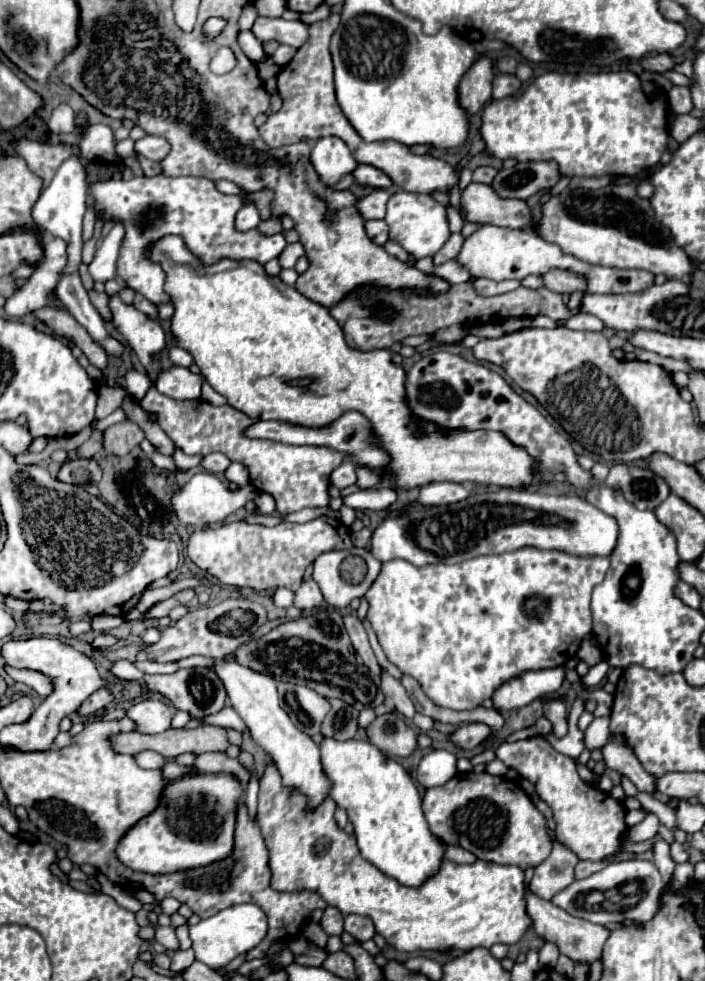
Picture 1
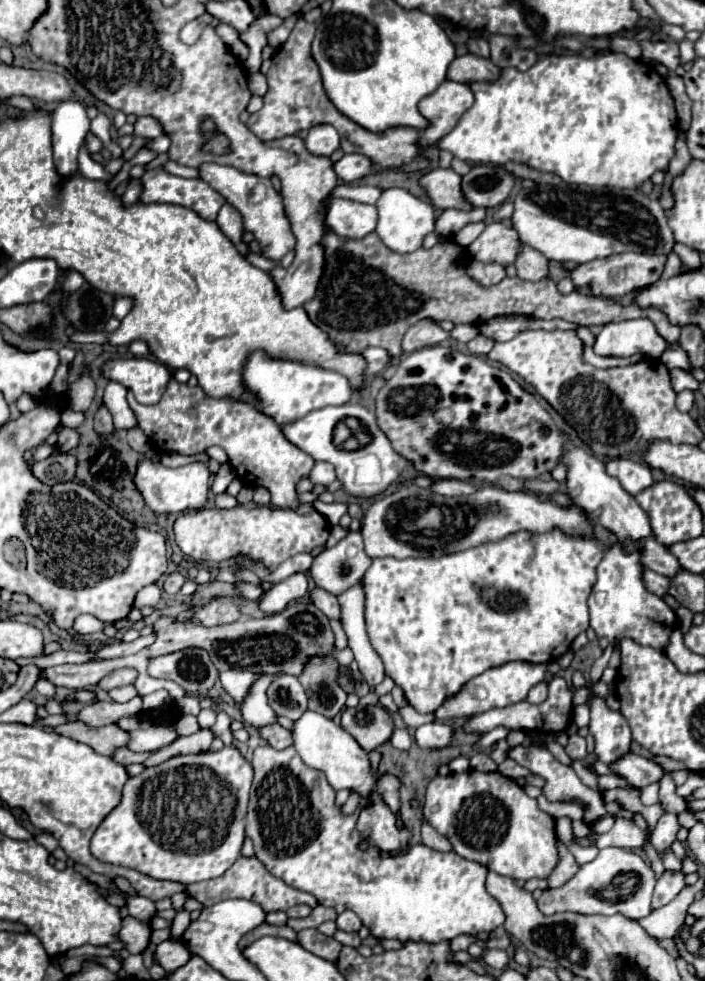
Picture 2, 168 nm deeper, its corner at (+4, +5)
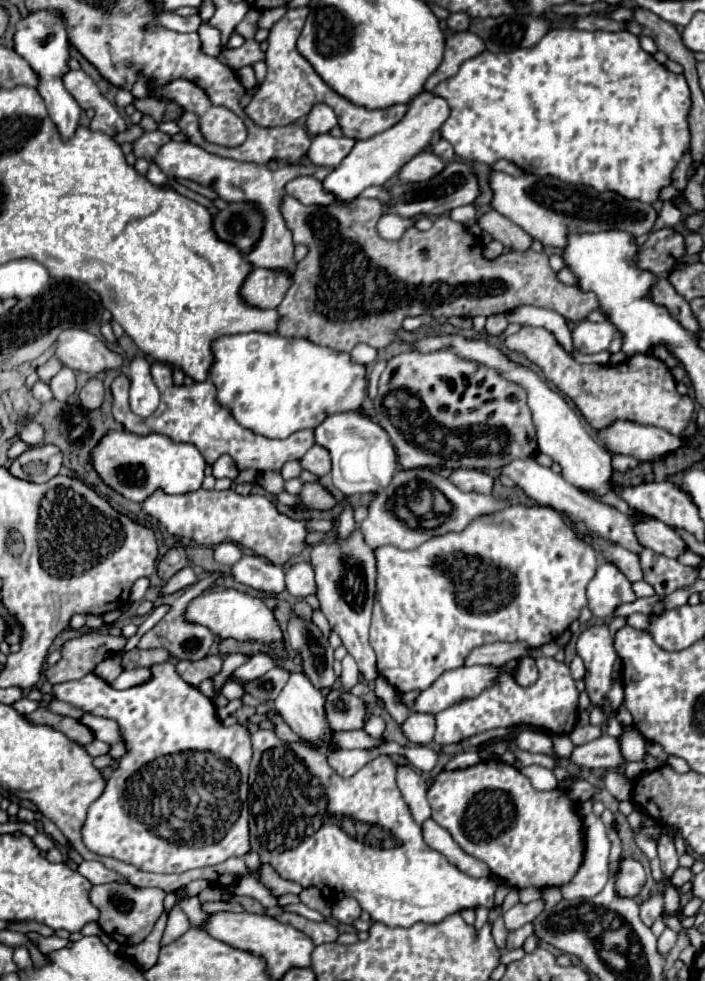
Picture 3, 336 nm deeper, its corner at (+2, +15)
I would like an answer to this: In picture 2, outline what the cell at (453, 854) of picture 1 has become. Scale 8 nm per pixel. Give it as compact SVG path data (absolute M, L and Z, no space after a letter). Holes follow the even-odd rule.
M429 824L423 826L421 836L423 836L423 844L429 846L429 848L433 848L433 850L437 850L437 852L451 852L453 850L451 842L447 838L443 838L437 830L433 830Z

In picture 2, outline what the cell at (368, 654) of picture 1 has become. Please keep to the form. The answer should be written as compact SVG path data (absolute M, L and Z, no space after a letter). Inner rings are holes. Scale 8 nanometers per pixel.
M315 588L309 598L315 602L315 606L319 606L319 610L323 610L323 614L327 614L327 618L335 618L335 620L341 620L341 606L339 606L339 600L321 590L321 588Z

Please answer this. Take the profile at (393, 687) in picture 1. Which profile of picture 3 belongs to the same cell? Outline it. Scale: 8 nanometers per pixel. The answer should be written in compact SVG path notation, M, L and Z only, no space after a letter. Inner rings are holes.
M355 528L347 538L335 536L331 542L315 544L311 548L311 566L317 586L315 596L331 630L341 636L343 646L355 658L365 680L377 678L375 656L369 644L369 622L375 598L375 550L365 542L361 530Z

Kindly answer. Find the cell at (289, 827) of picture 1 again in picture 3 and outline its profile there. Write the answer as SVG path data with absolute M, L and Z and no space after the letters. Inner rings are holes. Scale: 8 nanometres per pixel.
M259 728L251 736L253 760L249 768L249 830L251 848L261 856L263 864L269 864L281 878L301 884L303 888L315 886L321 890L327 902L335 896L353 896L363 910L371 914L371 920L387 926L413 926L415 922L437 924L453 912L463 908L493 906L495 884L489 878L471 878L459 868L449 864L445 856L433 852L423 836L421 826L411 818L397 782L395 760L379 756L365 764L351 778L341 778L327 762L327 756L305 748L301 744L289 744L275 736L271 730Z

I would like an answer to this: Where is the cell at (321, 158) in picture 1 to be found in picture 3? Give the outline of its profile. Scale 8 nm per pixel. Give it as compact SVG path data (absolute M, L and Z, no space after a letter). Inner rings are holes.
M315 104L311 108L311 112L307 114L305 126L307 126L307 130L311 134L325 134L333 126L337 126L337 116L335 116L335 112L327 104Z

